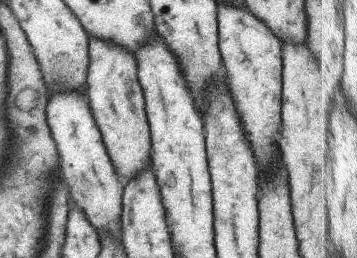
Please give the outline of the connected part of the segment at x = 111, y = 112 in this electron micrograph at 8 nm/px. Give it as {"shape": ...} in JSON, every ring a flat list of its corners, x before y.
{"shape":[[88,38,87,56,85,93,91,116,101,132,105,152,116,176,121,182,133,180,133,174,149,162,149,130,143,114,144,100,136,76,135,59,125,52,125,48,93,38]]}

